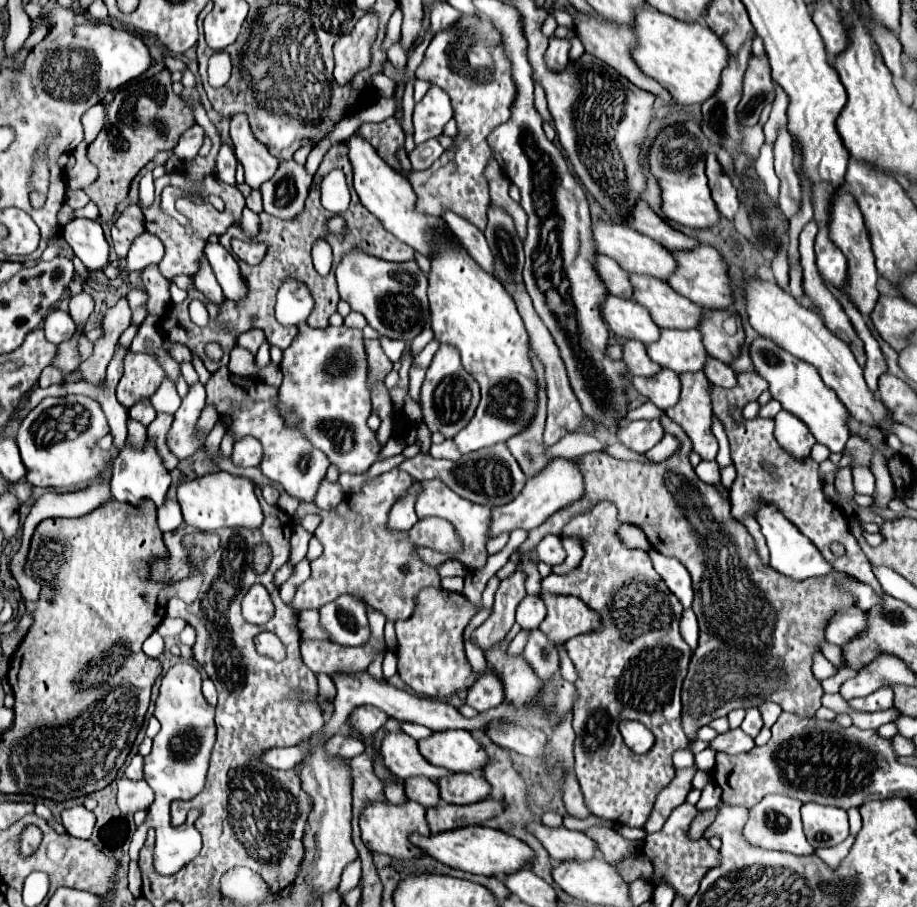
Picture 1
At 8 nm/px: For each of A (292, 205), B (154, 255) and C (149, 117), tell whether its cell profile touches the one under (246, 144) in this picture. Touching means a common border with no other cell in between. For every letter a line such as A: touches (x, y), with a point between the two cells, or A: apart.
A: touches (271, 177)
B: apart
C: apart

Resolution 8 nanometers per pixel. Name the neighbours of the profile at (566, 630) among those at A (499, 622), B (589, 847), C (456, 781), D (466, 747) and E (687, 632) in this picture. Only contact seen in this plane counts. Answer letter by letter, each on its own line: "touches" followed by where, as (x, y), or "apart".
A: apart
B: apart
C: apart
D: apart
E: apart

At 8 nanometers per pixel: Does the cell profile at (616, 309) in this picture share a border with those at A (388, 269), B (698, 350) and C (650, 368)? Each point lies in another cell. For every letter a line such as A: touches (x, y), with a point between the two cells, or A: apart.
A: apart
B: touches (656, 340)
C: touches (637, 340)

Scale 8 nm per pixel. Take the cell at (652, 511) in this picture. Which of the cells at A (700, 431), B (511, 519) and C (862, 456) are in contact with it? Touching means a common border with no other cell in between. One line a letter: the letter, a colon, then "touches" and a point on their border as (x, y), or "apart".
A: touches (682, 429)
B: touches (570, 502)
C: apart

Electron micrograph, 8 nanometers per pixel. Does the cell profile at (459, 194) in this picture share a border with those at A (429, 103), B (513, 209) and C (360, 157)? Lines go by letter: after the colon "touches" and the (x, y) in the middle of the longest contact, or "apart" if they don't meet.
A: touches (447, 94)
B: touches (488, 181)
C: touches (416, 197)

